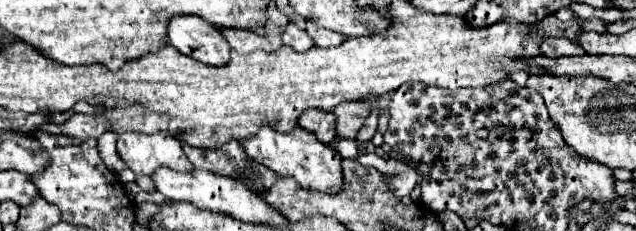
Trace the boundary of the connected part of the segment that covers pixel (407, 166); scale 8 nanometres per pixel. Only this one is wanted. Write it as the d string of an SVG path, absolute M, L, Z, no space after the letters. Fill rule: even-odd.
M364 154L356 162L364 166L374 166L380 174L391 177L387 185L397 197L410 196L415 185L421 180L413 163L406 160L384 160L378 154Z

